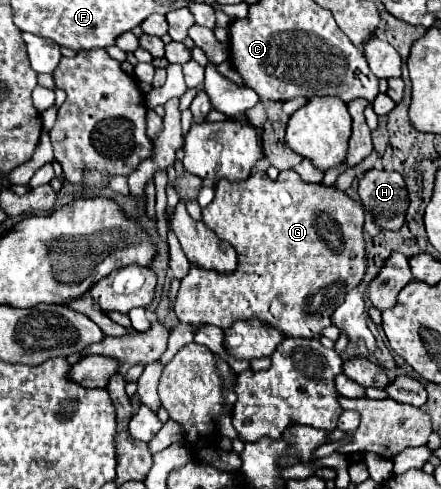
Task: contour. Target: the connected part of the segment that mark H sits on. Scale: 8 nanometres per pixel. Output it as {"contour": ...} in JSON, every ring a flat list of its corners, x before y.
{"contour":[[371,169,359,181,359,197,365,211,381,229,397,231,405,223,409,207,407,187,399,173]]}

